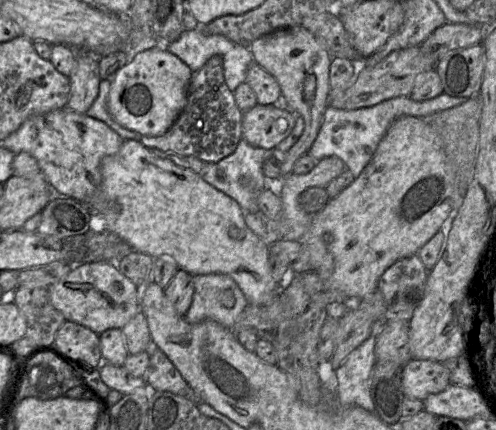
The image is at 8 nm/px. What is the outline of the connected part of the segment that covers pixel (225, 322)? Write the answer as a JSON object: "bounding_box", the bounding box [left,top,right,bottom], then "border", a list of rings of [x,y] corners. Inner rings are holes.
{"bounding_box":[184,274,248,327],"border":[[[206,274],[193,276],[194,295],[184,319],[191,324],[213,320],[225,327],[231,327],[248,305],[248,301],[238,284],[226,274]],[[222,290],[233,292],[235,303],[227,308],[218,300]]]}

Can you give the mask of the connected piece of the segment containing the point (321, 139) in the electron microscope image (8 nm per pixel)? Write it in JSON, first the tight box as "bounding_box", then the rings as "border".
{"bounding_box":[307,93,467,178],"border":[[[445,93],[425,101],[415,101],[409,96],[398,96],[384,100],[371,107],[343,110],[327,106],[316,139],[307,154],[315,160],[329,156],[340,158],[346,168],[357,178],[372,159],[379,142],[390,125],[402,116],[425,117],[433,113],[458,106],[467,98],[449,96]]]}

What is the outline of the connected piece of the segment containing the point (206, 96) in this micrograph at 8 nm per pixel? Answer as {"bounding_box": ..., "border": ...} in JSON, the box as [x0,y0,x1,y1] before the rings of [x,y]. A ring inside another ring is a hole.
{"bounding_box":[140,55,242,162],"border":[[[214,55],[193,72],[186,106],[170,129],[160,136],[142,136],[140,142],[149,149],[193,156],[203,162],[218,162],[230,155],[242,139],[241,122],[242,112],[224,80],[223,58]]]}

